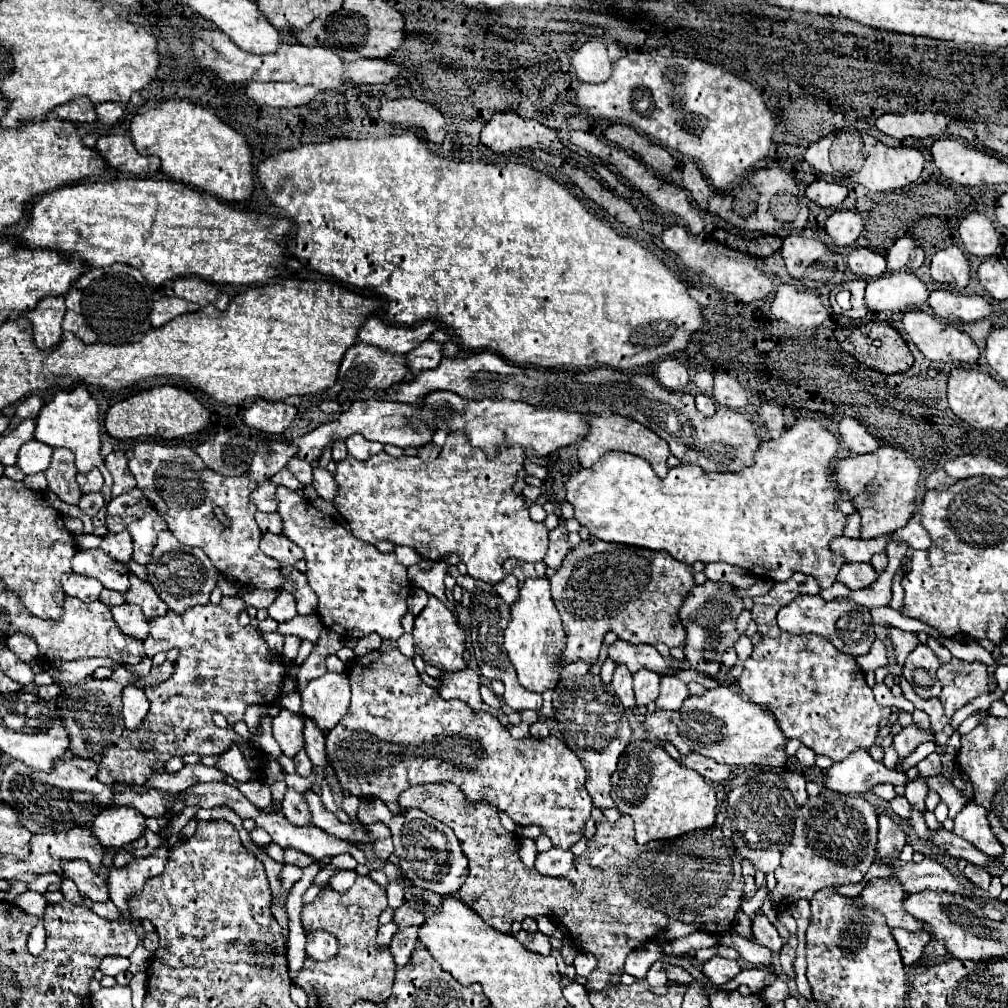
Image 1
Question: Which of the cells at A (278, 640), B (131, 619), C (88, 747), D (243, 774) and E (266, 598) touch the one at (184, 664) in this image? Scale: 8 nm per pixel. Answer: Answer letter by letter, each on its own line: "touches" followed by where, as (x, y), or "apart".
A: touches (268, 646)
B: touches (149, 632)
C: touches (110, 745)
D: touches (243, 755)
E: touches (242, 600)

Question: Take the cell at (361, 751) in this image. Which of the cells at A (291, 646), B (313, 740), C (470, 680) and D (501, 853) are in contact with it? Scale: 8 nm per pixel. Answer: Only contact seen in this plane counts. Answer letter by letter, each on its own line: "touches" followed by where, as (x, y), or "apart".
A: apart
B: touches (325, 748)
C: touches (470, 707)
D: touches (465, 796)

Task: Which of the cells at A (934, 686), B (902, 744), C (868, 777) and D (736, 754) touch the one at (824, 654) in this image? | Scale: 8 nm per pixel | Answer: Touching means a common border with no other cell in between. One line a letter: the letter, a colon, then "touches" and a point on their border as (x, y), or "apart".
A: apart
B: apart
C: touches (850, 753)
D: touches (779, 726)

